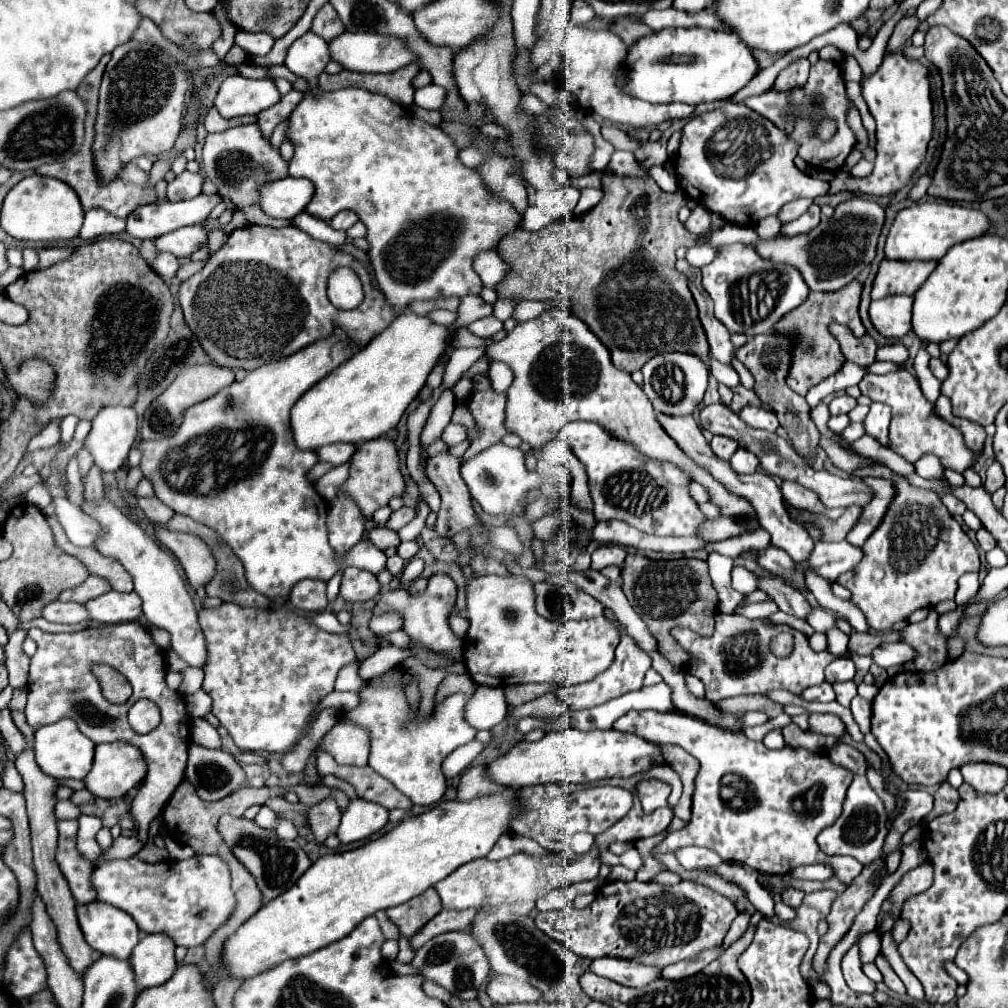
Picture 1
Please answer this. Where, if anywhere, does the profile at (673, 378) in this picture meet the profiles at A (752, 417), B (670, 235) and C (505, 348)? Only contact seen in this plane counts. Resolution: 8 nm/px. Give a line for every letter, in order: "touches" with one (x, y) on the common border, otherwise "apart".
A: apart
B: touches (673, 351)
C: touches (649, 399)

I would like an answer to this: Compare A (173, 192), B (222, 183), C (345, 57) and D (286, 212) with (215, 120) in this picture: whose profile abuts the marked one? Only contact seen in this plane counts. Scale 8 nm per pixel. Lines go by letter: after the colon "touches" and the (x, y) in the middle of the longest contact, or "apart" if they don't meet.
A: apart
B: touches (231, 127)
C: apart
D: apart

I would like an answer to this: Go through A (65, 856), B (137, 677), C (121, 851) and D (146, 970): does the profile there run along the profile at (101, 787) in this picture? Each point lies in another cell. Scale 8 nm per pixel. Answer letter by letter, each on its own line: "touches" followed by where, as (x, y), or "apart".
A: apart
B: touches (132, 745)
C: apart
D: apart

